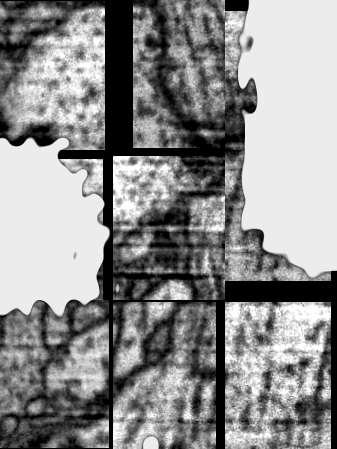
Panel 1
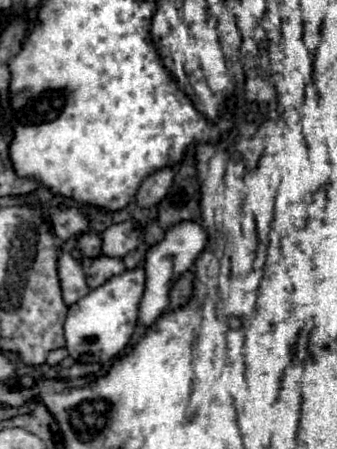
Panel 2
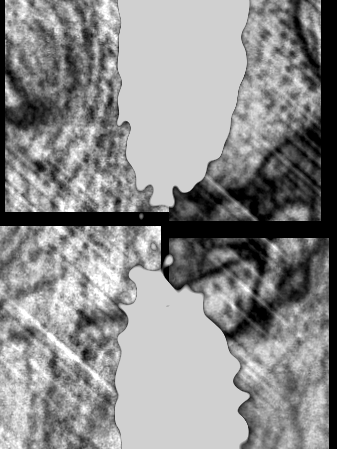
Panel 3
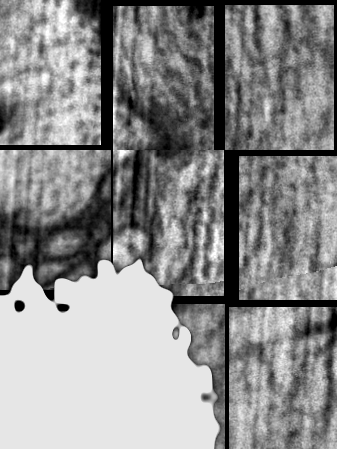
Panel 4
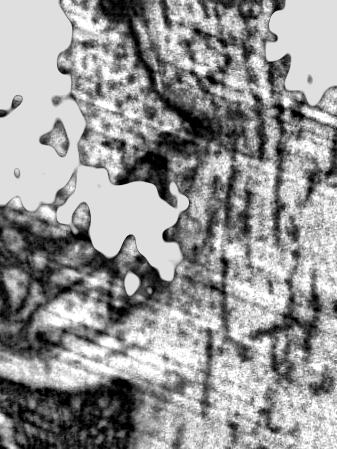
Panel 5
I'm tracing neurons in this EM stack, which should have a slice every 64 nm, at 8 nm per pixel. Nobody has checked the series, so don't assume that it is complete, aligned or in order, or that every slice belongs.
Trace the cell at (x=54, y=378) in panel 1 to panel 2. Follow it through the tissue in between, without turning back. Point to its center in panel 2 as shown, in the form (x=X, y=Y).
(x=98, y=329)

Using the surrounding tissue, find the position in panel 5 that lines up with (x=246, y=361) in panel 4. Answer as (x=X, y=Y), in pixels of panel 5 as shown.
(x=227, y=357)

